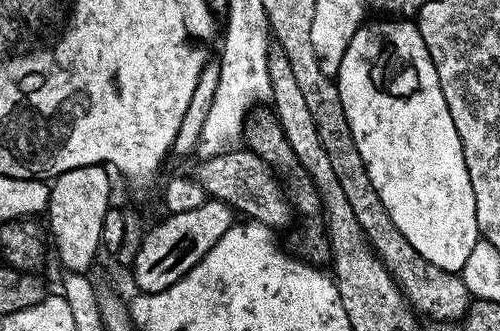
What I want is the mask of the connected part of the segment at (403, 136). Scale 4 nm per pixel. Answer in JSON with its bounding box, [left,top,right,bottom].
[335,19,480,273]

